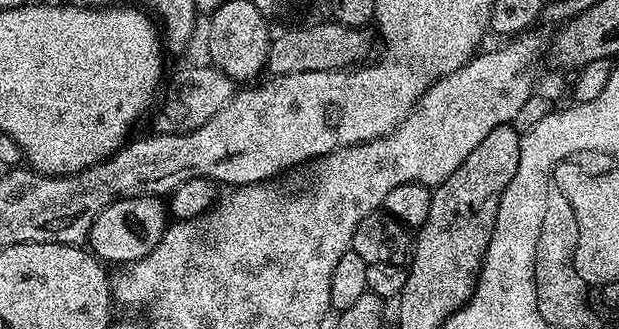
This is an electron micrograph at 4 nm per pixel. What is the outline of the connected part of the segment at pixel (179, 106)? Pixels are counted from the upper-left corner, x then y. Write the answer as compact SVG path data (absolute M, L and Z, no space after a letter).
M198 64L195 68L182 68L171 80L169 77L165 81L152 108L152 117L154 116L155 129L158 132L181 134L196 130L204 126L208 118L215 116L234 97L236 91L234 77L224 74L216 67L203 64Z

